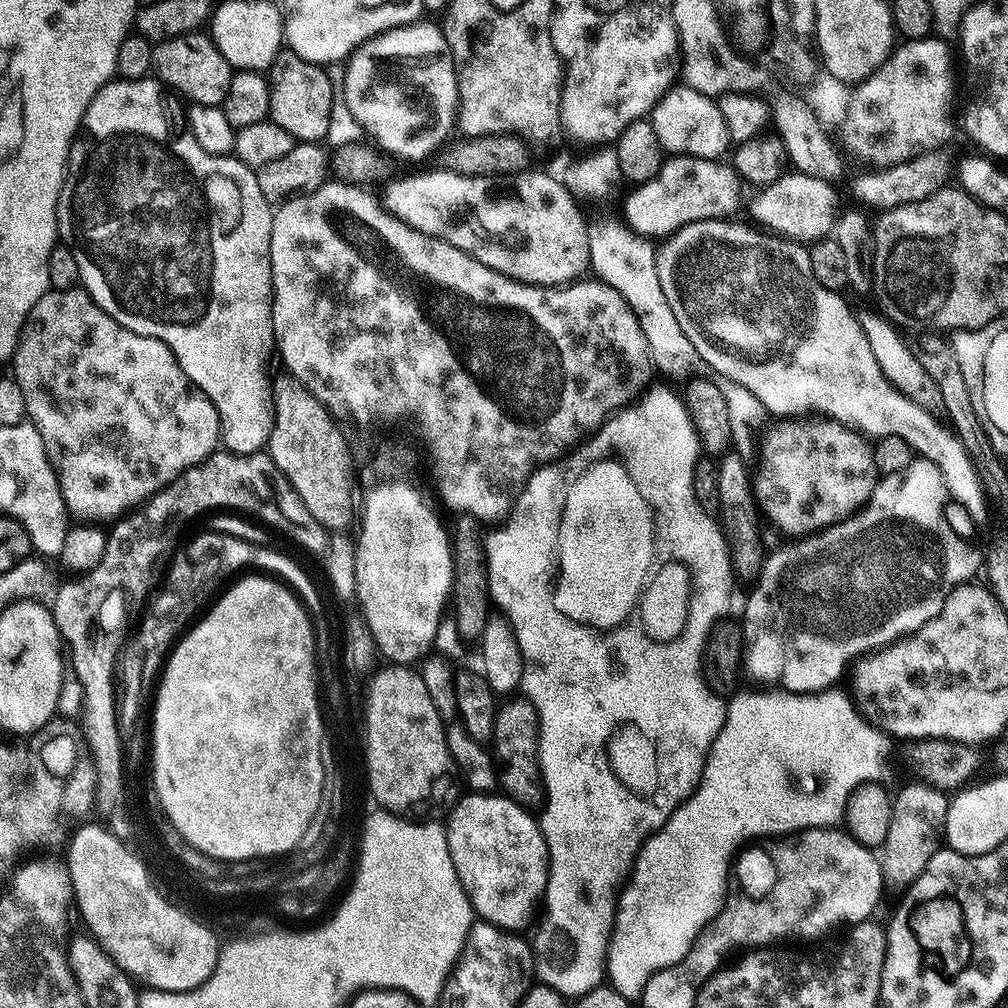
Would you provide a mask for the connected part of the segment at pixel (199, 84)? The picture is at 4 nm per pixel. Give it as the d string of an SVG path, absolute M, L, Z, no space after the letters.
M197 30L159 41L154 48L154 76L165 89L185 96L185 101L206 106L223 105L226 90L230 90L234 69L230 62L226 62L226 58L222 58L211 35L204 33L203 36L202 33Z

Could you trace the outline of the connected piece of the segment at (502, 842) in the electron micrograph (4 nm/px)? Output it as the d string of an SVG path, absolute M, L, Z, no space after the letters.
M464 794L457 799L451 812L447 813L446 816L444 833L446 834L446 842L450 846L450 858L454 862L454 870L458 874L458 882L462 882L468 899L472 901L473 913L483 923L493 924L494 926L503 928L506 932L519 933L521 930L524 930L520 928L526 927L531 922L532 911L538 908L548 885L548 847L544 841L544 835L540 829L537 817L532 815L533 813L529 809L524 808L521 804L515 804L513 800L509 800L503 794Z

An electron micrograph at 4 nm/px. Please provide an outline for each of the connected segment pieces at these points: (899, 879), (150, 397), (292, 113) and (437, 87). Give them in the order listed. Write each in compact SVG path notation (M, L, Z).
M927 782L917 783L906 785L897 796L895 794L891 797L889 829L878 852L880 869L884 871L884 879L889 885L912 884L918 874L926 870L926 862L930 862L930 858L934 858L934 854L942 847L949 797Z
M77 286L65 292L49 290L42 298L38 298L38 302L34 302L28 321L24 323L24 329L20 332L20 341L16 353L12 355L10 367L12 367L11 375L18 382L18 386L22 386L22 395L26 398L26 410L31 423L36 425L38 434L42 434L42 442L46 446L49 458L52 459L56 476L60 479L60 489L64 494L69 513L81 521L104 522L100 520L108 519L111 521L139 508L154 493L161 492L171 480L178 479L186 469L201 464L205 458L221 447L220 419L218 410L214 410L214 402L210 402L210 398L206 398L202 389L184 373L170 346L166 346L166 342L158 338L126 330L126 326L122 326L113 316L103 312L83 287Z
M281 50L266 72L270 90L268 115L296 142L320 142L330 130L330 110L334 102L332 77L321 65L302 58L294 51Z
M417 22L405 28L391 28L388 33L376 36L348 57L344 68L346 106L350 106L350 112L358 118L365 133L373 136L371 139L377 149L406 160L424 160L435 148L445 147L444 139L451 134L452 128L454 132L458 124L460 99L456 68L451 59L440 57L443 44L444 33L439 27L427 28L424 22Z

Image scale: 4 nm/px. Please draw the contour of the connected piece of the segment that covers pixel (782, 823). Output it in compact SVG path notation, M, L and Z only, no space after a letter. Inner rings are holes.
M833 686L823 692L737 691L731 697L733 700L727 701L726 722L722 722L722 730L718 730L718 738L714 738L710 746L700 781L696 783L696 789L679 804L674 814L670 814L668 821L640 845L640 853L636 855L630 875L623 887L619 889L612 922L612 937L608 939L606 965L607 983L615 988L618 994L622 994L627 1000L639 1001L644 984L655 972L666 966L674 966L674 962L678 962L688 953L694 938L698 938L700 931L720 913L720 909L724 906L724 897L727 896L730 887L730 869L733 867L734 857L741 846L757 838L784 838L793 832L802 832L805 828L831 828L839 825L845 819L848 799L852 796L852 792L864 784L884 780L882 779L884 771L888 768L889 737L861 711L857 701L847 691L846 693L839 692L838 689L839 687Z

